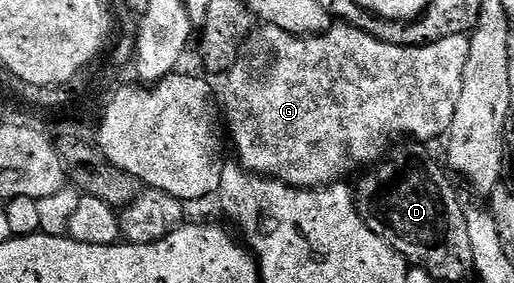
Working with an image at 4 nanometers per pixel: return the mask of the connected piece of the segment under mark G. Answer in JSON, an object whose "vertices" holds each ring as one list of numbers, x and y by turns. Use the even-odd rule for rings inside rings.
{"vertices":[[344,23,330,24,324,33,311,37,297,37,294,33,283,31,274,25,261,25,254,28,247,40,241,56,229,69,225,85,225,105,223,101,223,121,227,133,233,136,233,145,237,148,236,160,252,173,263,177,272,177,274,181,286,181,297,189,316,189,340,182,348,173,356,169,364,170,382,160,381,152,385,149,389,137,405,136,417,143,429,143,432,137,444,138,455,119,455,107,459,107,459,95,463,95,463,73,469,59,468,36,443,39,440,43,431,43,427,47,395,47,387,43,379,43,371,35,359,31]]}

